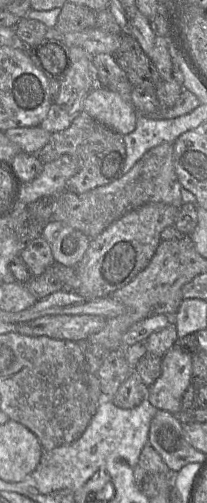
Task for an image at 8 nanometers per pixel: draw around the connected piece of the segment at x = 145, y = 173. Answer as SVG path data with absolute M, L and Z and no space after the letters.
M165 142L148 150L127 173L110 184L84 193L62 192L57 196L52 219L94 239L125 213L147 203L162 202L180 207L183 204L181 190L174 167L173 143Z

